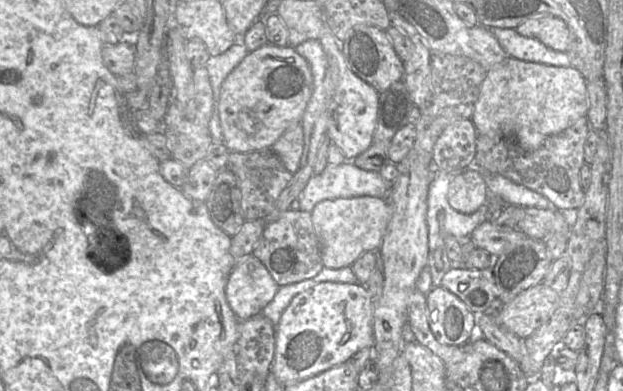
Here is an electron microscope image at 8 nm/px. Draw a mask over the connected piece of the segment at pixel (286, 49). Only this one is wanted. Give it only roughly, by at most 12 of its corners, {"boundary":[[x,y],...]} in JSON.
{"boundary":[[293,47],[249,52],[221,86],[230,152],[271,148],[312,89]]}

